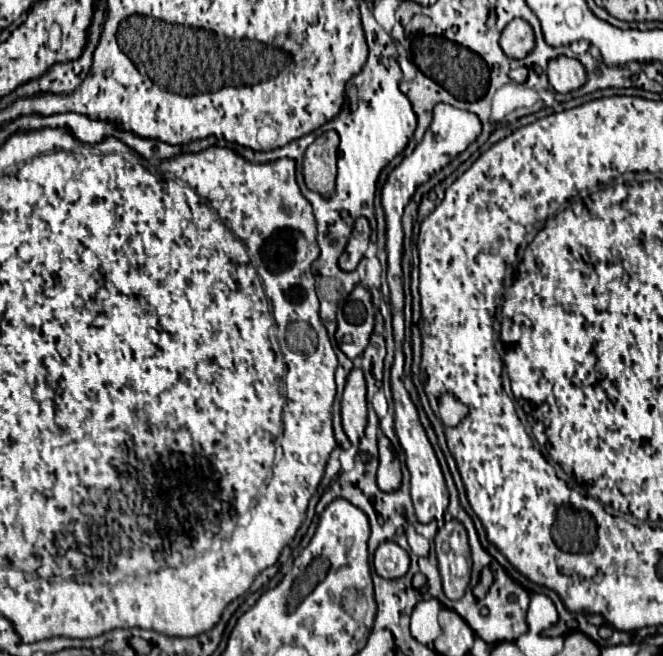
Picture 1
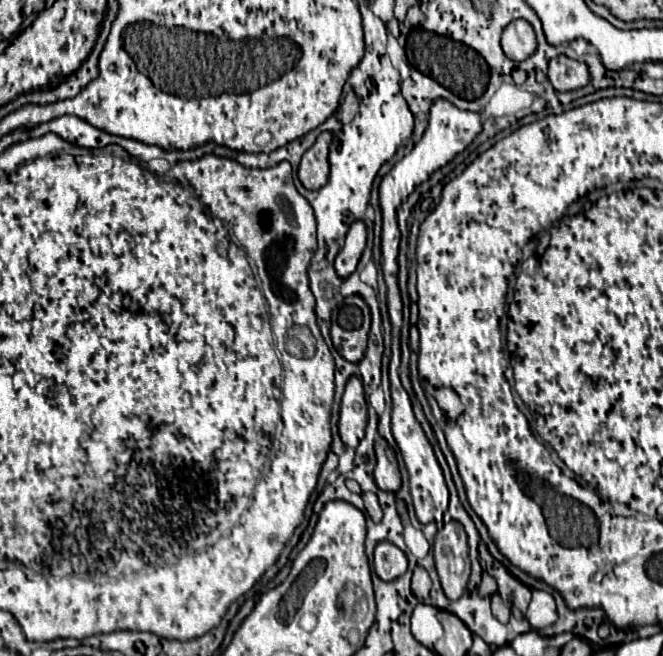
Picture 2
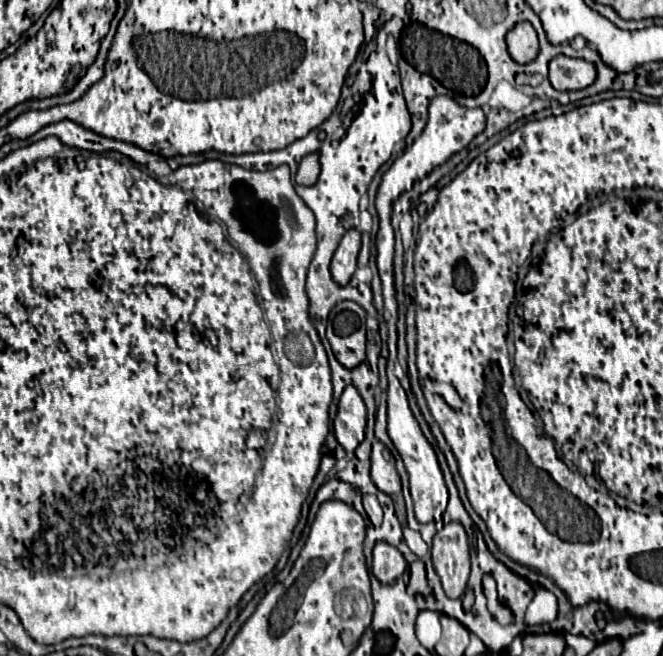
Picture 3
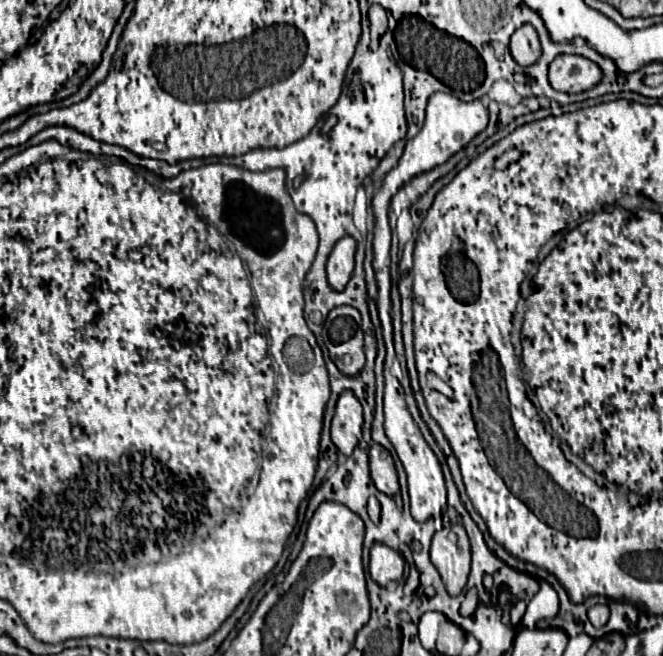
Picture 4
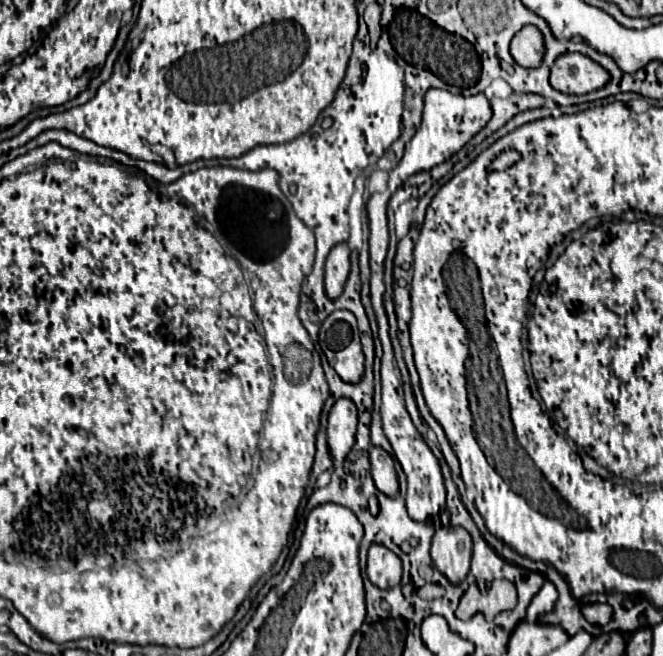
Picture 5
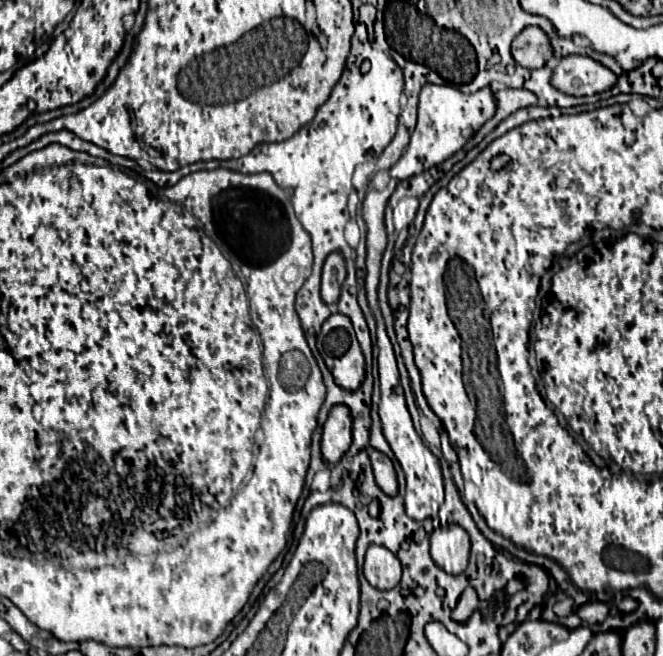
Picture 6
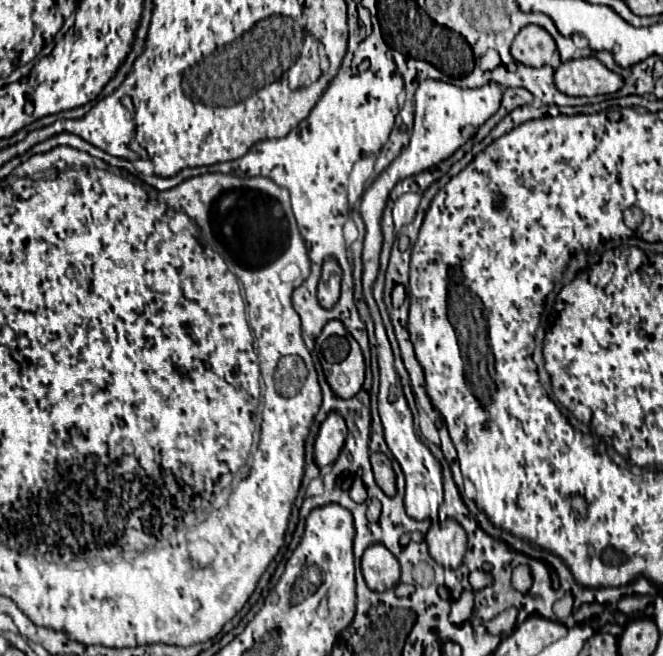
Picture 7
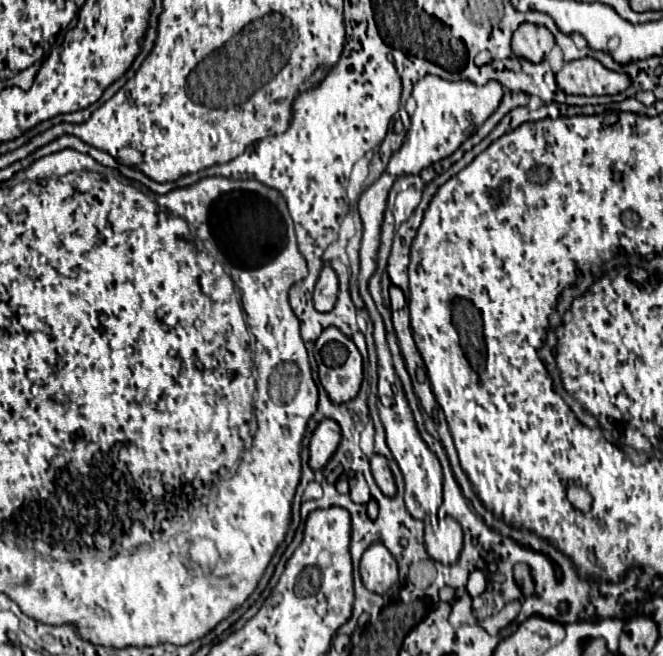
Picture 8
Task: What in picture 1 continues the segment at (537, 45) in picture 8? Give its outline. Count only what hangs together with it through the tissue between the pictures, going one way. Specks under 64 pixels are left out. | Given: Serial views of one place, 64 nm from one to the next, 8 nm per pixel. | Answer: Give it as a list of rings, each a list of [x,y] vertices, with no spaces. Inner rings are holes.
[[[514,18],[502,32],[500,46],[510,58],[524,58],[534,48],[534,32],[532,26],[522,20]]]

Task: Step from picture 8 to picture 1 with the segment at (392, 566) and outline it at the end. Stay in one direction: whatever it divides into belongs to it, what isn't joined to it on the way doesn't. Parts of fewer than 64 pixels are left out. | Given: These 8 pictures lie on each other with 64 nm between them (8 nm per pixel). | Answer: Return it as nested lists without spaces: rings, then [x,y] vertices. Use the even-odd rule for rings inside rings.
[[[384,542],[374,554],[374,570],[382,578],[400,578],[410,568],[410,556],[396,542]]]

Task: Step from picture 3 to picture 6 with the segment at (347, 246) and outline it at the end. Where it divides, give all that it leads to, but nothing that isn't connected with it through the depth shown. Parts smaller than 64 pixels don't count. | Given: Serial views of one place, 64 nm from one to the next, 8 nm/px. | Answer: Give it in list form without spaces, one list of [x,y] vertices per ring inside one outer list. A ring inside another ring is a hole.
[[[332,252],[322,268],[322,300],[326,304],[334,304],[340,296],[340,288],[346,276],[346,264],[344,264],[344,256],[340,256],[340,252]]]

